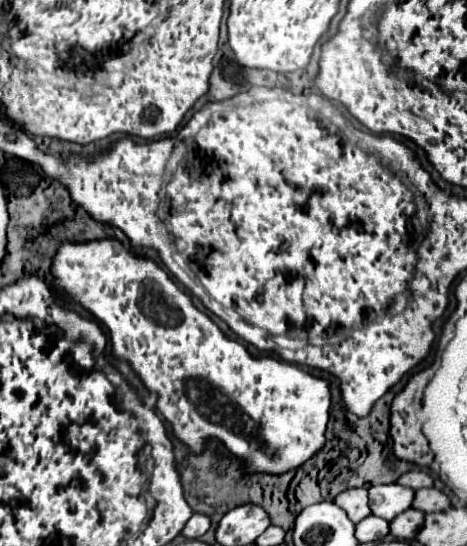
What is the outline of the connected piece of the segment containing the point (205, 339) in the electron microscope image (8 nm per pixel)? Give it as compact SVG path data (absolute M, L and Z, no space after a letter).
M66 240L54 256L52 274L52 286L60 298L80 302L108 326L112 354L132 362L134 372L144 380L148 390L158 394L156 410L164 414L174 436L188 444L192 452L202 452L208 438L218 438L230 454L246 462L248 472L284 474L304 464L324 446L324 430L330 412L328 382L310 376L294 364L274 358L254 358L240 342L226 338L220 328L192 304L190 296L152 260L136 256L118 240Z

